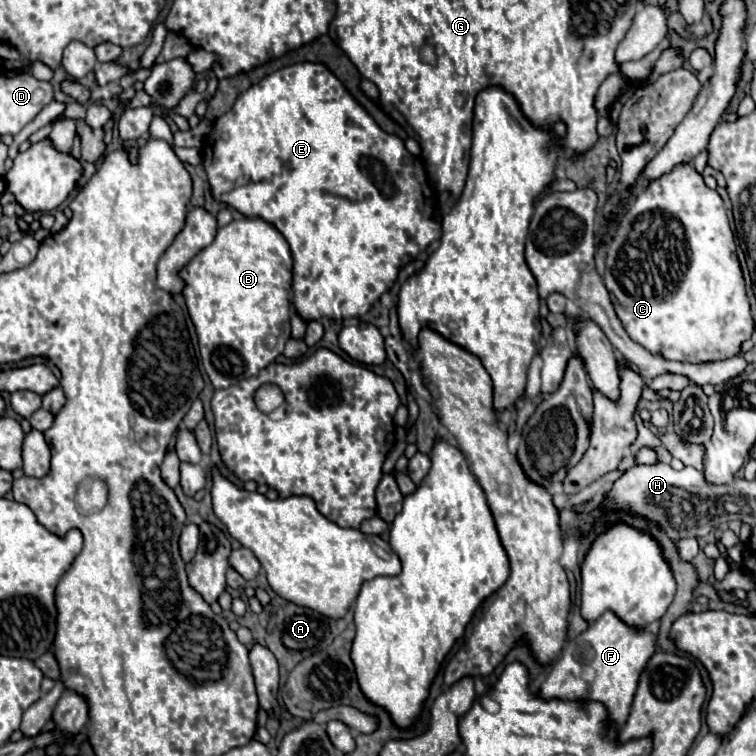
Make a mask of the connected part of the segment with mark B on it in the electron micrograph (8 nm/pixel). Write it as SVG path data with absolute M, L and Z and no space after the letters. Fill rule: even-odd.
M242 217L242 219L236 219L232 223L228 223L226 227L220 227L218 233L216 233L216 239L204 247L182 271L180 271L180 277L184 279L186 287L184 287L184 299L186 299L186 305L188 305L188 313L190 313L190 319L196 327L196 333L198 333L198 345L200 345L200 355L202 355L202 365L204 365L204 371L206 375L210 377L212 385L216 389L224 389L224 387L230 387L232 383L238 383L240 379L250 379L254 375L258 375L264 367L268 367L282 351L284 351L284 345L286 341L290 339L290 283L292 283L292 253L290 253L290 247L286 243L286 239L280 235L280 231L266 223L264 219L248 219L248 217ZM268 335L274 335L276 337L276 345L274 347L266 347L264 345L264 339Z

